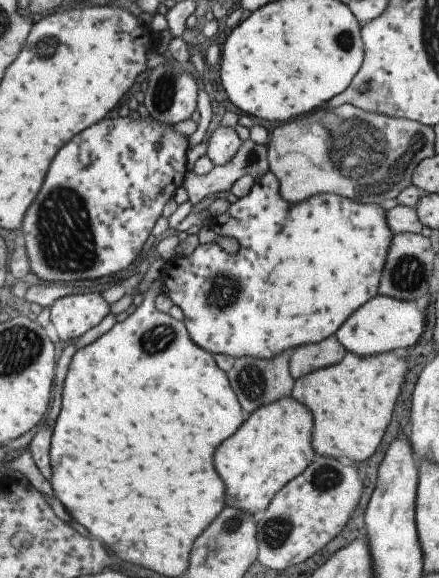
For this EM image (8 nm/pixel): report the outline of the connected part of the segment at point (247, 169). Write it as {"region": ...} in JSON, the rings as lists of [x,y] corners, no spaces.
{"region":[[[248,138],[241,142],[236,153],[226,163],[213,166],[207,174],[186,172],[181,186],[193,206],[206,195],[229,191],[232,184],[243,175],[249,175],[255,180],[268,171],[267,149]]]}

